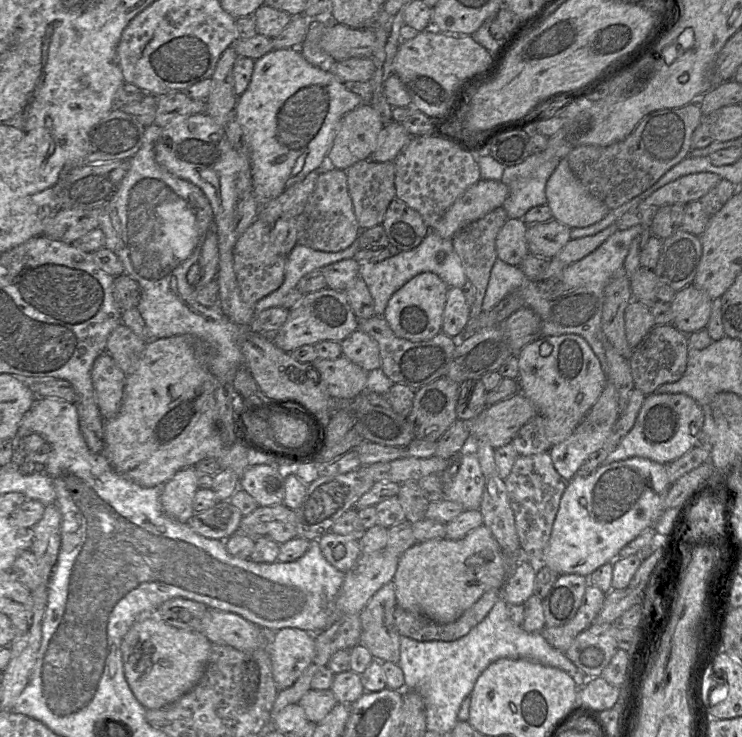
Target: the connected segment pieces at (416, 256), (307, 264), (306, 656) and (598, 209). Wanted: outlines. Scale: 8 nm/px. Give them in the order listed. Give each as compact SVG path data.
M430 231L420 244L409 251L399 251L383 261L359 262L359 276L365 282L374 302L375 316L383 316L391 296L414 276L422 272L438 275L448 287L462 288L467 282L465 271L456 254L452 240L445 239Z
M358 237L349 247L338 252L314 250L297 243L287 256L282 284L269 295L256 302L253 307L255 313L272 307L282 307L286 295L296 288L298 281L303 276L326 265L353 258L359 249Z
M283 628L272 633L269 655L273 680L278 689L292 686L314 655L314 634L299 628Z
M562 158L545 186L552 218L570 228L590 226L610 211L579 181L566 158Z

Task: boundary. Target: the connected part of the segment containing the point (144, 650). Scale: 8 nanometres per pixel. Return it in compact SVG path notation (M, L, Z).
M155 616L138 619L121 644L124 674L136 699L147 709L163 709L190 691L202 678L208 662L211 643L198 631L182 630L165 624Z

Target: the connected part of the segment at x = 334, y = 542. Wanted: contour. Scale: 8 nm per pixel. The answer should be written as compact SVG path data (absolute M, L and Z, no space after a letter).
M328 531L318 542L325 559L343 573L351 569L361 555L359 540L355 538Z

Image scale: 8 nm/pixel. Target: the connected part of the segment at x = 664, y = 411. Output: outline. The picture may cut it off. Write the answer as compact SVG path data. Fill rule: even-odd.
M686 394L646 395L633 428L606 457L604 464L632 457L642 457L660 464L668 464L699 443L703 423L702 409Z

